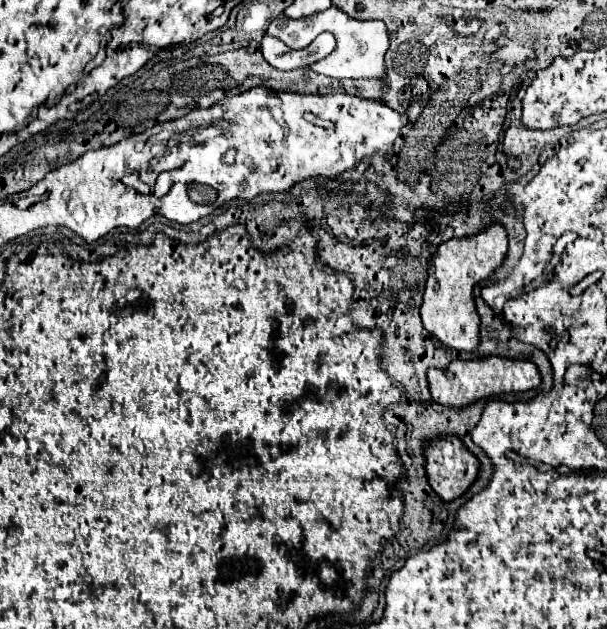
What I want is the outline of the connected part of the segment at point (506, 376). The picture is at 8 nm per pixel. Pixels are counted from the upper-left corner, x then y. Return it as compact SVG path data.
M487 357L477 361L453 361L449 369L429 369L429 391L431 397L449 407L465 407L479 399L493 397L493 395L509 395L509 393L525 393L541 385L541 375L537 365L519 359L507 357Z

